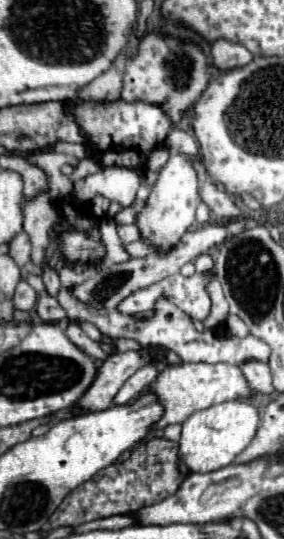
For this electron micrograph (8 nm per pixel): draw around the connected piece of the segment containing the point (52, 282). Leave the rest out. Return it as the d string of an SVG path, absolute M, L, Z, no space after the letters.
M46 264L44 270L42 270L42 278L44 278L44 284L46 284L48 292L50 292L52 296L56 296L58 290L60 290L60 278L58 278L58 272L56 272L50 264Z

